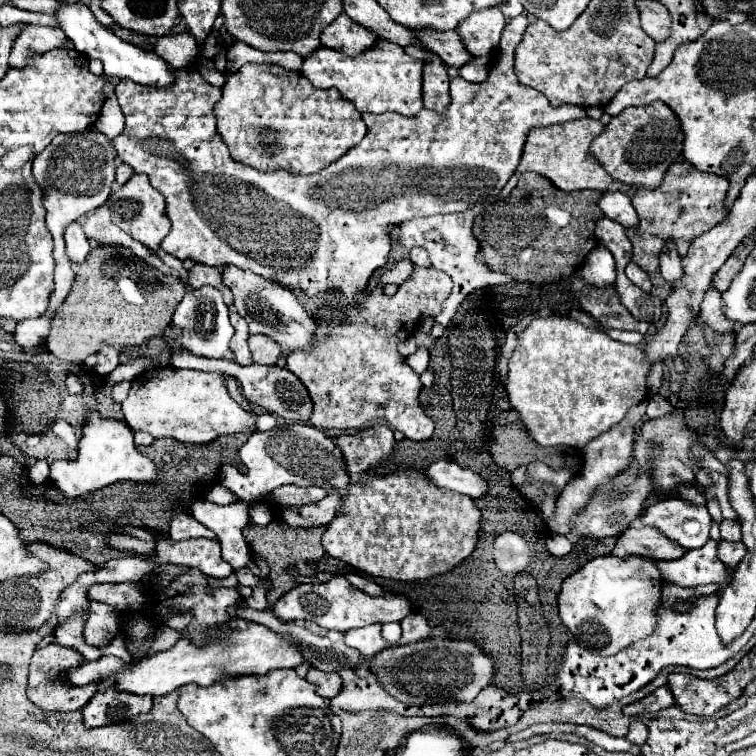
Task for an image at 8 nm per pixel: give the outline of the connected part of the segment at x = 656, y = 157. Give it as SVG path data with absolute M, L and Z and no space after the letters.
M653 102L649 106L631 106L619 116L611 118L605 132L593 140L591 152L607 168L607 172L625 184L655 188L663 182L667 168L681 158L683 130L675 112L663 104Z

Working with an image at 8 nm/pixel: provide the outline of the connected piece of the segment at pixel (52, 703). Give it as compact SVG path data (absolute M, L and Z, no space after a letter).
M57 642L47 644L45 648L35 650L31 664L29 664L29 688L27 688L27 698L39 706L45 712L73 712L73 710L81 710L85 706L85 702L89 702L89 698L97 692L97 686L63 686L63 682L59 682L53 672L65 672L67 668L75 668L83 662L83 656L79 652L75 652L73 648L65 648Z

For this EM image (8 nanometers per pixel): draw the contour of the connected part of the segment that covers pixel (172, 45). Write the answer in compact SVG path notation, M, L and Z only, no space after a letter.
M183 28L181 32L157 38L153 44L153 52L163 56L163 60L167 60L171 66L185 68L193 62L193 58L197 58L199 44L197 38L189 34L189 28Z

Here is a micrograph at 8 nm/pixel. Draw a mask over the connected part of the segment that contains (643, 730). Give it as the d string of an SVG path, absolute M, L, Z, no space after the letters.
M633 720L629 726L629 734L627 740L631 744L643 744L647 740L647 726L641 720Z

